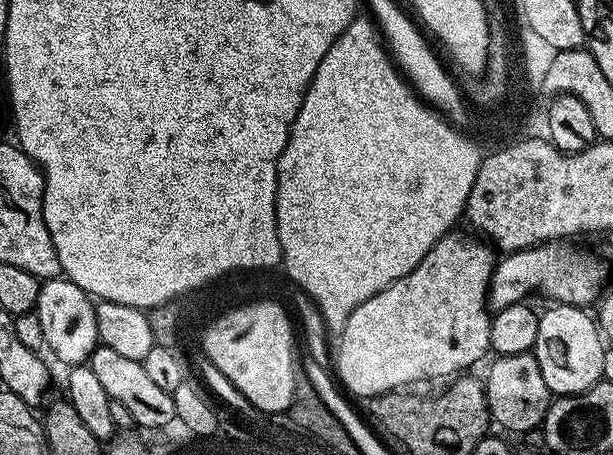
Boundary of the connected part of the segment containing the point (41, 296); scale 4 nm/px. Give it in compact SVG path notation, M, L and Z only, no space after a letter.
M65 276L43 280L38 291L37 314L40 328L44 330L45 348L51 349L66 367L80 365L90 360L90 354L98 348L98 320L94 314L95 302L89 293L72 283Z

